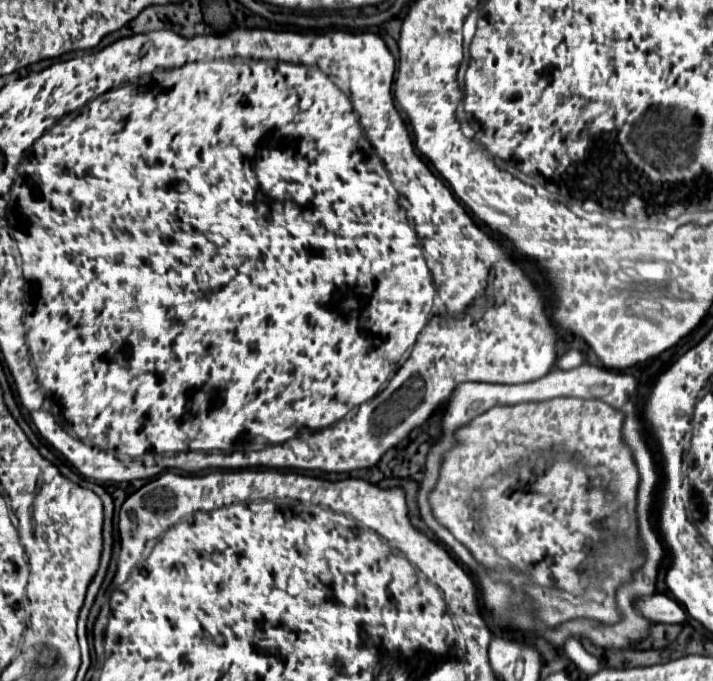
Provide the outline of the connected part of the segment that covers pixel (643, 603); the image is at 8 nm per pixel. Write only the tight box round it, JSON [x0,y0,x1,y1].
[638,594,688,624]

